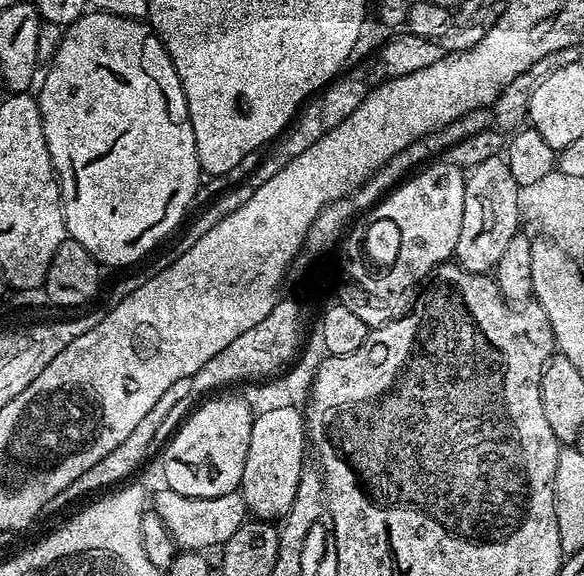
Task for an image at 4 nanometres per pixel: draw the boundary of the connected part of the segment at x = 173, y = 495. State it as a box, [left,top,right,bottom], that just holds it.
[152,487,248,551]

